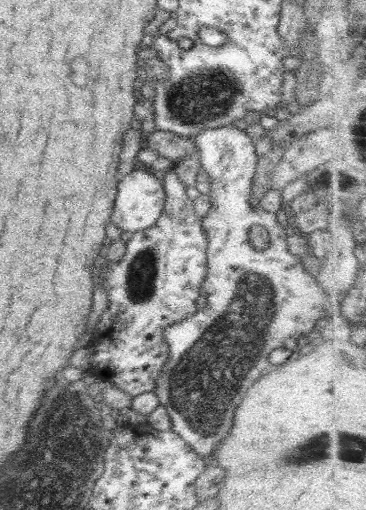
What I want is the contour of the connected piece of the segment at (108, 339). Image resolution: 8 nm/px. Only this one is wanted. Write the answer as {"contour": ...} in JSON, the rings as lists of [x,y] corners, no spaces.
{"contour":[[[172,164],[167,173],[162,181],[166,201],[164,201],[164,209],[158,221],[152,227],[133,233],[132,238],[126,242],[126,252],[122,259],[109,262],[101,271],[102,281],[104,281],[103,289],[108,294],[108,307],[96,323],[96,330],[101,332],[101,335],[98,335],[96,341],[90,342],[92,367],[89,373],[98,381],[112,382],[132,397],[152,391],[156,387],[156,380],[169,360],[170,348],[162,333],[168,325],[174,325],[196,314],[198,311],[196,301],[200,297],[199,290],[207,275],[208,240],[196,203],[188,198],[186,186],[174,173]]]}

